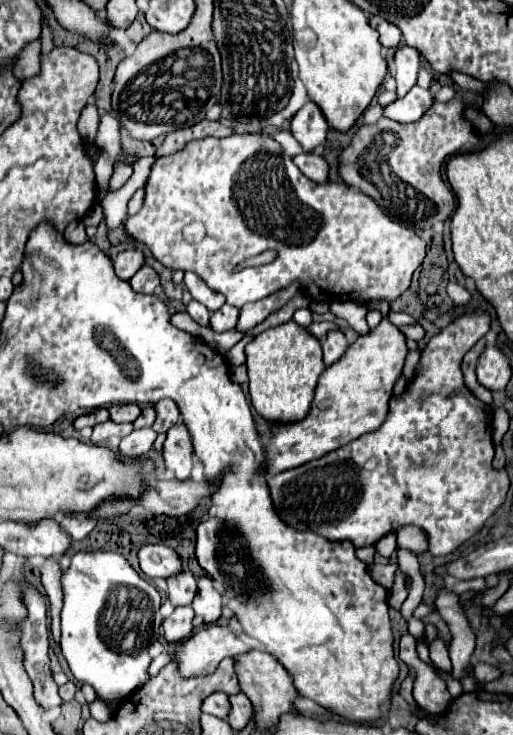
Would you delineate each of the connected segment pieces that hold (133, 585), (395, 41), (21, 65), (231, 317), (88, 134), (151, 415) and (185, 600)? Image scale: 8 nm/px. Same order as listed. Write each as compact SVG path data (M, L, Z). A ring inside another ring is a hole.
M103 549L75 553L61 583L61 649L69 669L79 683L89 683L99 699L117 707L123 697L143 687L149 679L147 667L151 659L147 649L161 631L163 621L159 613L159 593L149 581L135 573L123 555Z
M373 17L371 25L377 29L377 33L379 33L379 43L381 43L383 47L397 47L397 45L399 45L399 41L401 41L401 31L399 31L395 25L391 25L389 21L385 21L385 19L381 19L381 17Z
M33 41L31 45L23 47L23 53L19 53L19 57L15 59L15 65L13 65L13 75L17 79L27 79L27 77L33 77L39 73L39 61L41 61L41 43L39 41Z
M223 305L221 309L217 309L215 313L211 313L211 319L209 319L209 327L217 333L223 333L223 331L229 331L229 329L235 329L237 325L237 317L239 317L239 309L233 307L233 305Z
M87 105L85 109L81 111L81 117L79 117L79 123L77 123L77 129L81 137L89 143L92 143L95 138L95 133L99 126L100 116L97 107L93 105Z
M149 405L149 407L145 407L145 409L141 411L141 415L133 421L133 425L135 425L135 429L141 429L141 427L151 427L153 421L155 421L155 409L153 409L153 405Z
M183 569L175 577L169 577L167 583L169 583L167 595L169 595L169 601L173 603L173 607L191 605L195 593L197 593L197 577L193 571Z

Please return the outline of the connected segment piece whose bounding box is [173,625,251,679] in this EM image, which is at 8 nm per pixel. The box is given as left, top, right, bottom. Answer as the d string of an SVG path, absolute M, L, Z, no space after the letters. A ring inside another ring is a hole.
M211 625L183 641L173 651L173 661L177 663L181 677L205 677L211 675L225 657L235 657L247 651L251 651L251 647L227 627Z

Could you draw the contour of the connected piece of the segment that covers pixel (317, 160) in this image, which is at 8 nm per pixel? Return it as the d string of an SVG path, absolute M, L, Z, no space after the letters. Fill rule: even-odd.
M299 153L293 157L295 165L305 173L305 177L309 177L315 183L325 183L327 181L327 173L329 173L329 165L321 155L315 153Z

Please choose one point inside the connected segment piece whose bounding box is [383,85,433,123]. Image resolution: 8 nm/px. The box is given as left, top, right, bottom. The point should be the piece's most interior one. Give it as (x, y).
(417, 101)

